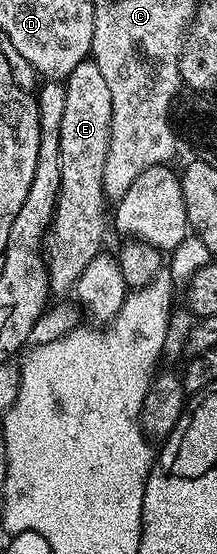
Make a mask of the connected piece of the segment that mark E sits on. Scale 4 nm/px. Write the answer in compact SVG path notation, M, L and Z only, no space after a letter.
M91 58L84 59L63 80L66 89L66 109L62 116L62 129L60 130L60 148L58 161L60 162L60 188L56 198L56 208L52 218L52 226L44 235L42 255L48 268L48 285L51 294L56 297L73 290L82 277L82 269L94 261L96 255L101 254L100 242L104 239L104 182L102 169L106 165L106 153L110 145L110 121L112 120L112 94L106 86L106 77L98 73L98 65Z

